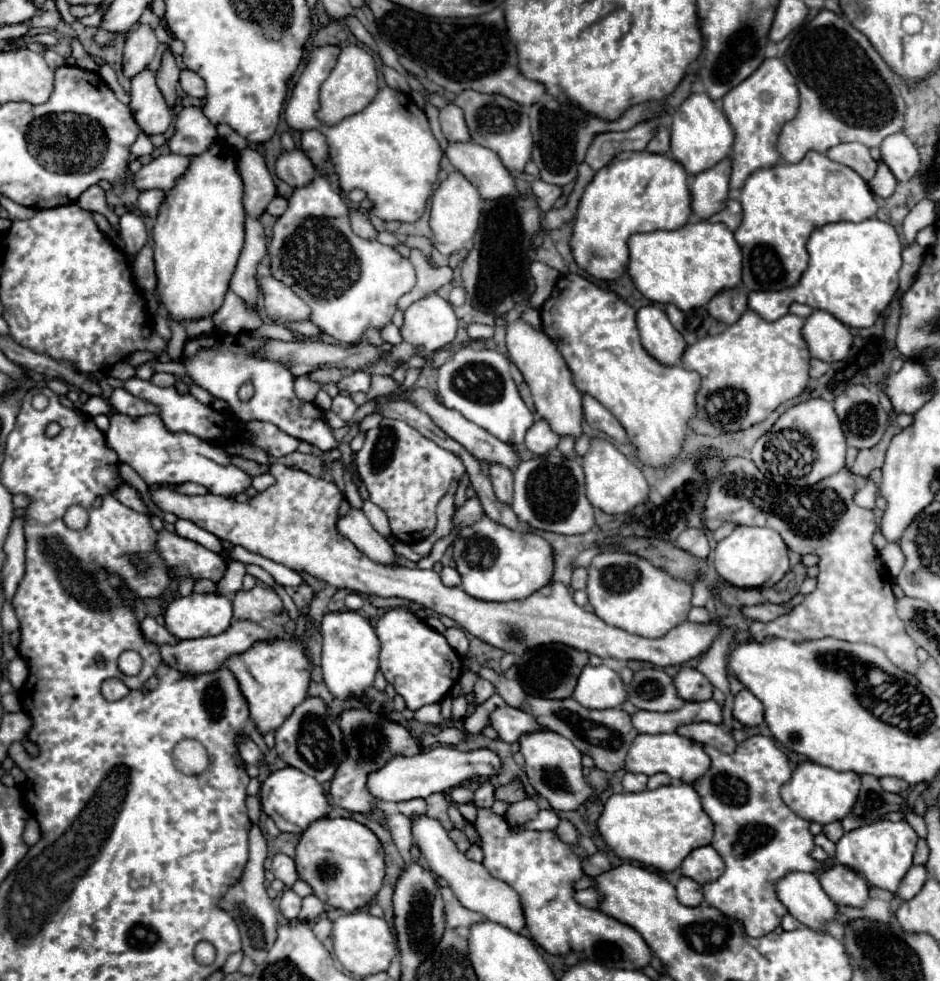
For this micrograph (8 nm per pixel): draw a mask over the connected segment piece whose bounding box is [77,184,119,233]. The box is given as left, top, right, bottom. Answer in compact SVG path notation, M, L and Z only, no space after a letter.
M91 186L87 192L81 194L81 198L77 200L77 204L83 208L83 210L89 210L89 212L99 212L99 214L105 214L109 223L113 229L118 233L119 231L119 217L113 212L113 209L107 206L105 202L105 190L101 186Z

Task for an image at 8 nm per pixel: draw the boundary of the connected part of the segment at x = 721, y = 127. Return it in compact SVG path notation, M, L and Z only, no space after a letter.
M693 92L677 110L671 114L671 156L685 166L689 174L697 174L701 170L707 170L709 166L715 166L721 158L725 158L731 152L733 146L733 128L729 126L729 120L721 110L715 106L715 102L705 92Z

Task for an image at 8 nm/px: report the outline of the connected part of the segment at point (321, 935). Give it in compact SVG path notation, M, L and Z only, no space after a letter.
M329 918L317 920L315 926L313 926L313 932L315 932L315 936L317 936L319 940L325 940L325 938L331 934L331 920L329 920Z

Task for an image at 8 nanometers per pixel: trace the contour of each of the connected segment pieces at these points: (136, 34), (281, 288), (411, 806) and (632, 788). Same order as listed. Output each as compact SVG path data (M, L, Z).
M139 24L135 30L131 30L125 40L125 50L123 50L125 76L133 78L135 74L139 74L153 60L157 46L159 42L149 24Z
M261 276L257 278L257 284L263 292L265 310L271 320L275 322L295 322L295 320L309 320L309 306L281 280L273 276Z
M413 798L413 800L407 800L407 802L399 802L397 804L399 812L405 814L405 816L419 816L419 814L425 814L425 800L421 798Z
M627 772L623 776L623 790L625 792L641 792L641 790L645 790L645 786L647 786L647 776L645 774Z

